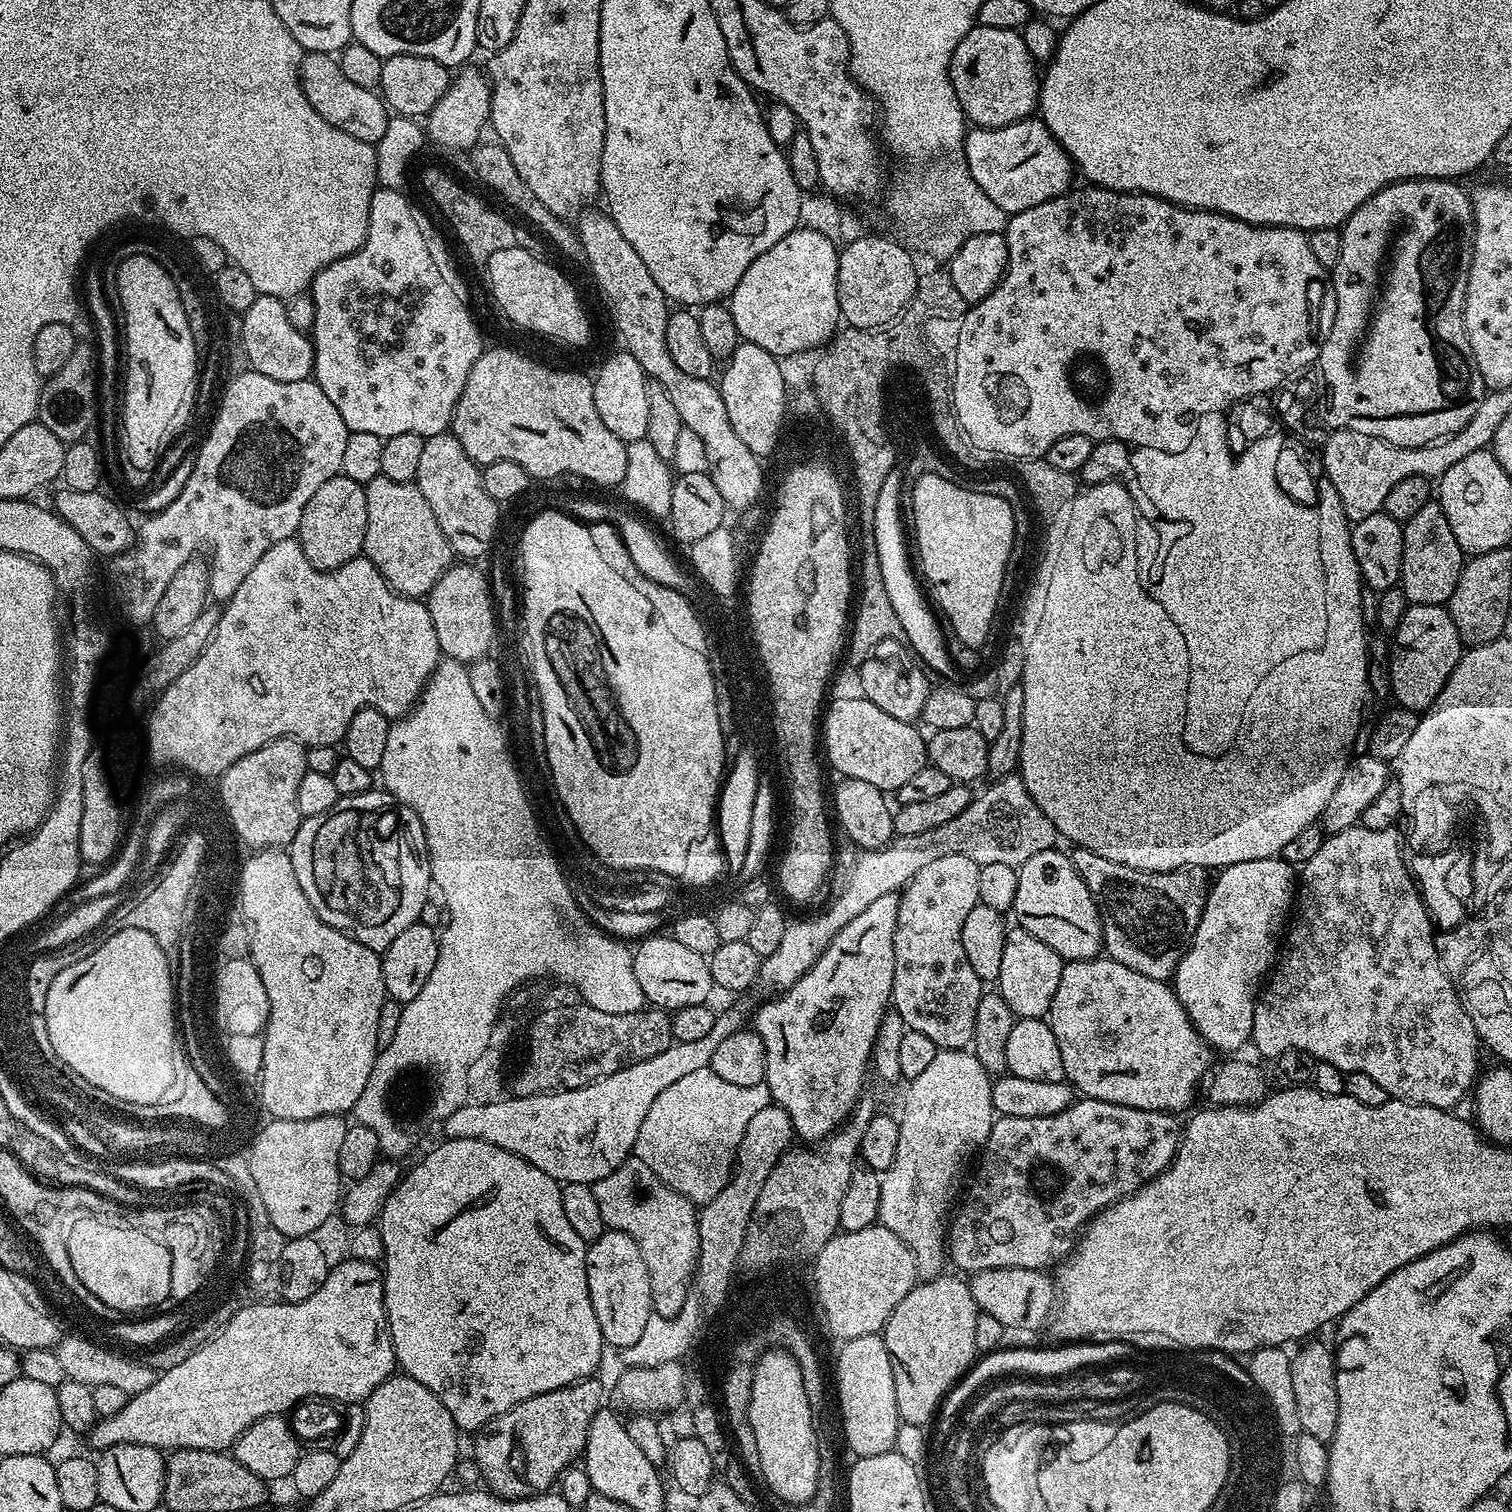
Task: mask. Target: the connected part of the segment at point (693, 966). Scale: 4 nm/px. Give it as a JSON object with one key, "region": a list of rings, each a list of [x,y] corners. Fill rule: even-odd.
{"region":[[[653,934],[639,941],[632,953],[634,978],[642,986],[642,994],[649,1005],[661,1010],[675,1010],[705,1003],[708,995],[714,992],[712,975],[707,959],[687,946],[682,946],[671,935]]]}

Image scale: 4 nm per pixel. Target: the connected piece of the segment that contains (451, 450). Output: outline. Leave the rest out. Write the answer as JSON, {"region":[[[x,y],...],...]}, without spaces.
{"region":[[[451,431],[439,432],[437,436],[427,437],[422,446],[422,458],[418,465],[418,474],[415,478],[415,485],[418,490],[422,490],[422,498],[426,498],[426,502],[430,502],[430,510],[434,510],[434,518],[438,518],[438,526],[442,526],[442,534],[446,534],[446,542],[450,545],[453,553],[460,558],[474,558],[470,556],[487,557],[493,551],[492,543],[496,540],[496,527],[500,524],[501,505],[494,498],[490,498],[490,494],[486,494],[486,486],[482,486],[482,478],[480,477],[481,469],[466,454],[466,450],[462,450],[462,442],[458,442],[458,438],[452,435]]]}

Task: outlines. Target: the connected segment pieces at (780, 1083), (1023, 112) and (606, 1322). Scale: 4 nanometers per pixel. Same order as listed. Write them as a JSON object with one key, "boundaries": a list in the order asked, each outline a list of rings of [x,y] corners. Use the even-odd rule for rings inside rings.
{"boundaries":[[[[891,892],[866,906],[854,922],[846,922],[808,972],[781,991],[777,1000],[762,1005],[756,1012],[754,1031],[762,1038],[766,1054],[764,1079],[774,1103],[790,1114],[793,1133],[804,1139],[801,1141],[827,1141],[851,1117],[862,1099],[860,1091],[864,1088],[864,1075],[870,1072],[879,1023],[892,999],[894,930],[900,903],[901,893]]],[[[974,26],[958,42],[958,50],[950,58],[948,73],[958,94],[958,102],[964,111],[965,121],[978,128],[1001,128],[1019,120],[1029,119],[1037,111],[1040,102],[1041,77],[1036,76],[1038,62],[1030,54],[1023,35],[1017,30],[994,30],[994,26]]],[[[605,1230],[600,1237],[587,1245],[586,1278],[590,1302],[602,1330],[602,1338],[609,1349],[623,1350],[634,1346],[644,1331],[646,1321],[654,1314],[650,1294],[650,1274],[642,1262],[634,1238],[625,1232]]]]}

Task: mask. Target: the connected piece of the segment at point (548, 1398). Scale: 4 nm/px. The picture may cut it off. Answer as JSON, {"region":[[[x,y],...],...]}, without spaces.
{"region":[[[589,1378],[587,1380],[580,1380],[576,1384],[568,1384],[565,1388],[558,1390],[550,1390],[543,1392],[537,1396],[531,1396],[524,1400],[524,1410],[530,1410],[530,1432],[532,1432],[532,1450],[526,1458],[530,1458],[532,1462],[524,1460],[524,1466],[516,1468],[520,1472],[512,1472],[512,1474],[522,1474],[520,1476],[512,1476],[512,1478],[500,1478],[500,1489],[497,1490],[496,1495],[503,1496],[506,1500],[525,1500],[528,1496],[538,1496],[549,1491],[551,1484],[555,1485],[565,1471],[567,1471],[572,1460],[583,1453],[586,1446],[586,1438],[588,1431],[592,1425],[594,1414],[600,1411],[602,1407],[602,1399],[604,1396],[604,1388],[596,1381],[596,1378]]]}

